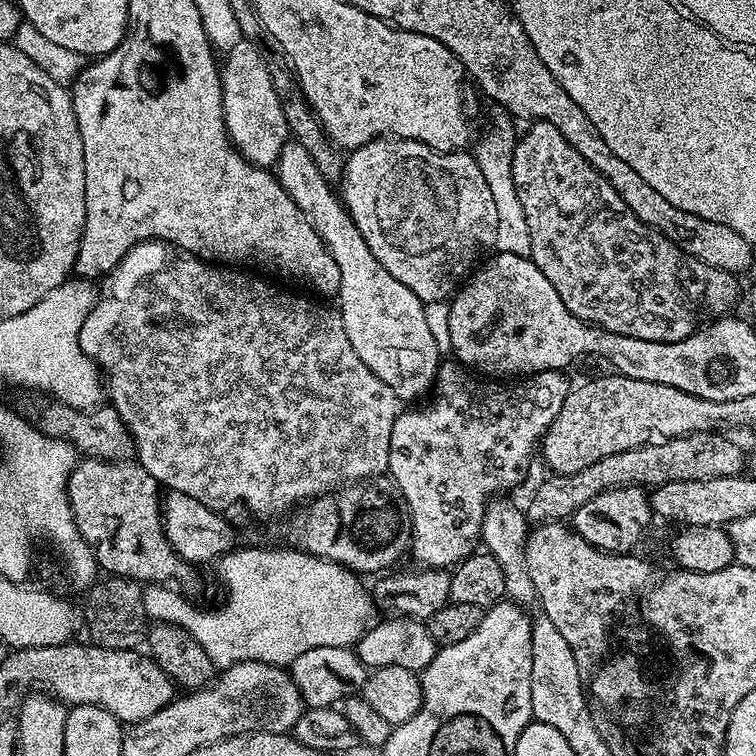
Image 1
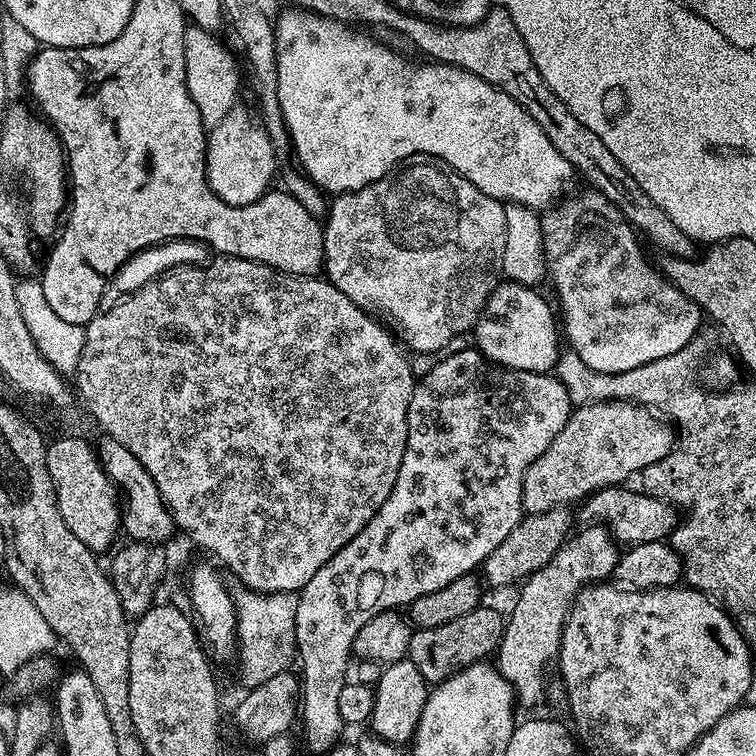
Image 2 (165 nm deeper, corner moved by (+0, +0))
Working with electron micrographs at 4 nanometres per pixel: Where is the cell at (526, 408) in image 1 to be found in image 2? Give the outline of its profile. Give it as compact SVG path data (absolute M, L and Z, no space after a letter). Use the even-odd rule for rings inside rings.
M470 346L466 350L457 352L448 352L445 360L437 359L432 365L432 369L419 377L416 381L415 388L412 389L410 398L410 410L408 411L408 433L406 434L406 454L402 454L402 466L398 466L398 482L394 482L394 490L390 490L390 498L382 502L378 514L362 526L362 530L306 586L301 588L298 593L298 610L294 614L294 634L296 635L296 651L298 664L300 660L300 672L298 679L302 689L302 724L304 720L304 736L316 748L327 750L337 747L341 743L340 731L346 728L342 715L338 710L338 698L341 697L341 691L344 684L350 680L348 675L348 660L352 656L352 647L354 638L370 618L379 612L389 610L400 610L405 606L412 604L414 598L422 598L422 594L434 594L434 590L442 590L442 586L450 586L454 578L462 578L469 574L475 573L483 565L484 560L498 546L510 530L517 526L524 512L523 506L523 475L526 474L527 467L550 444L554 441L567 424L574 405L566 386L562 386L559 376L547 372L523 372L520 369L506 368L500 364L495 364L481 355L479 349Z

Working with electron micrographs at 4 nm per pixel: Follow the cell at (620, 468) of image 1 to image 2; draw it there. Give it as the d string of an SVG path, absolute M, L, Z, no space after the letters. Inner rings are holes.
M557 507L542 513L523 515L518 525L510 530L510 534L484 560L482 576L485 583L496 588L510 584L514 586L526 580L531 573L541 569L560 549L569 535L572 518L568 511L570 510L567 507Z

